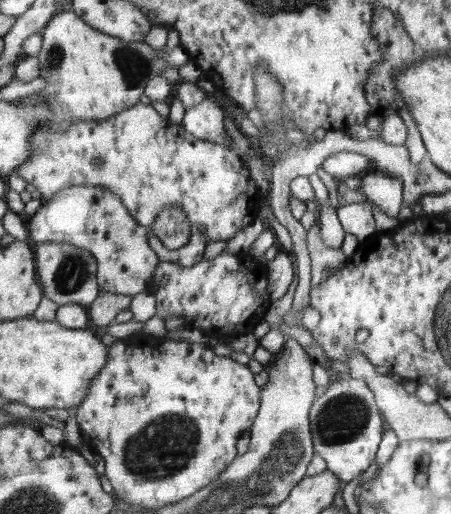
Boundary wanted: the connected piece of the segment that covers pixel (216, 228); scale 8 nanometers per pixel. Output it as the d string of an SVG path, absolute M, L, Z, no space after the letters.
M138 102L126 111L119 113L116 116L108 117L108 119L104 119L104 121L90 121L90 119L80 121L80 119L78 119L78 121L70 123L70 127L62 132L58 131L58 129L50 130L44 125L42 130L32 133L30 145L33 149L33 153L29 154L29 159L17 169L16 173L17 175L24 177L27 183L34 185L40 192L41 199L44 201L54 197L56 193L62 192L64 189L67 189L67 187L72 187L74 183L83 186L88 185L89 187L104 187L123 200L124 205L127 206L127 209L131 213L131 217L134 218L136 222L139 222L140 225L148 225L149 227L151 227L151 224L156 220L160 211L163 211L164 208L168 208L168 206L172 206L172 204L178 204L188 217L191 226L191 236L184 247L168 249L168 247L162 245L162 241L160 241L154 233L149 232L148 241L150 242L151 248L159 255L160 262L172 262L184 267L192 267L193 265L199 264L203 260L204 249L208 243L212 243L212 241L226 242L228 239L232 239L236 233L249 227L250 223L254 221L254 217L258 215L258 213L256 213L256 195L258 195L258 191L256 191L255 182L251 179L250 171L246 171L243 161L238 159L236 151L228 149L224 144L206 141L203 138L197 138L195 134L191 134L188 130L184 129L182 124L174 125L174 123L170 123L170 120L168 120L168 129L166 129L166 119L160 117L158 111L156 111L151 105Z

